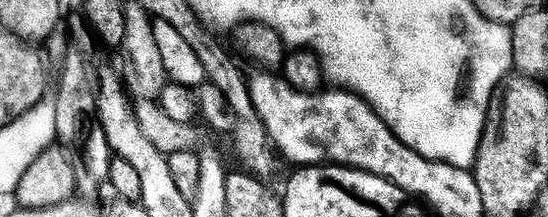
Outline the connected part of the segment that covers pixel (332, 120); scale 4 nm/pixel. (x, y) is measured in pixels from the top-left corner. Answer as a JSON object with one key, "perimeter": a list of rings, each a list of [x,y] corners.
{"perimeter":[[[259,71],[254,78],[250,78],[249,84],[252,101],[264,121],[270,142],[283,157],[285,155],[295,163],[294,166],[320,166],[328,163],[350,166],[355,170],[363,170],[371,175],[381,176],[413,197],[419,197],[425,192],[425,175],[435,175],[437,161],[425,158],[405,146],[391,131],[391,127],[380,118],[379,112],[366,99],[354,92],[346,89],[304,90],[282,76],[269,71]]]}

